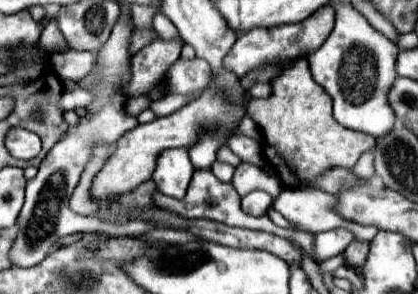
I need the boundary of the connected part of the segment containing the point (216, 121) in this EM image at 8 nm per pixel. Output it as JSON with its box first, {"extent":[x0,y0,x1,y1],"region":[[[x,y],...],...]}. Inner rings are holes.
{"extent":[91,89,245,199],"region":[[[207,89],[201,93],[201,97],[193,99],[191,103],[187,103],[185,107],[181,107],[179,111],[167,115],[167,117],[161,117],[161,119],[155,119],[151,123],[145,123],[145,125],[137,125],[135,129],[127,131],[117,143],[115,143],[115,151],[113,155],[109,157],[109,161],[105,163],[105,167],[97,173],[95,181],[93,181],[93,187],[91,187],[91,193],[95,199],[103,199],[107,195],[121,195],[121,193],[127,193],[127,191],[133,191],[137,185],[141,185],[143,181],[151,179],[151,173],[155,171],[155,161],[157,161],[157,155],[165,149],[177,149],[177,147],[183,147],[183,149],[191,149],[199,135],[203,131],[223,139],[231,133],[231,129],[243,119],[245,111],[229,105],[229,95],[227,93],[221,93],[217,89]],[[217,107],[231,107],[231,109],[217,109]]]}

